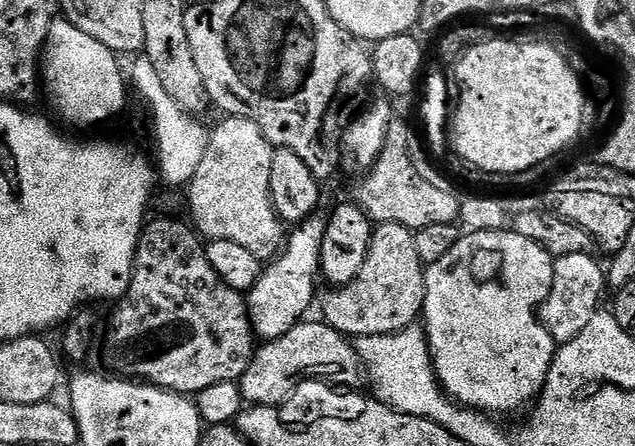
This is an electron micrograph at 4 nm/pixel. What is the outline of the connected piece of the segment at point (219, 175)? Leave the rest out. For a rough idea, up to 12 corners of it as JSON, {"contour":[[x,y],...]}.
{"contour":[[226,116],[188,185],[193,227],[269,262],[274,145]]}

